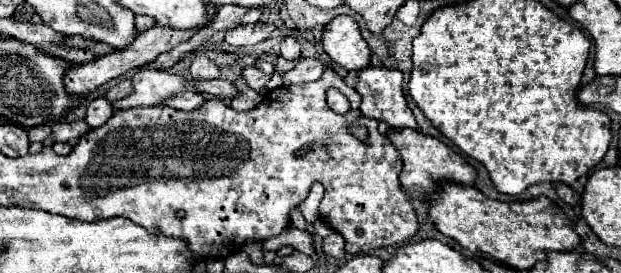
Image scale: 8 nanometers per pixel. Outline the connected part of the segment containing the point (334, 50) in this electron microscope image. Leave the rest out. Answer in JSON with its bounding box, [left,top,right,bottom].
[322,16,370,70]

